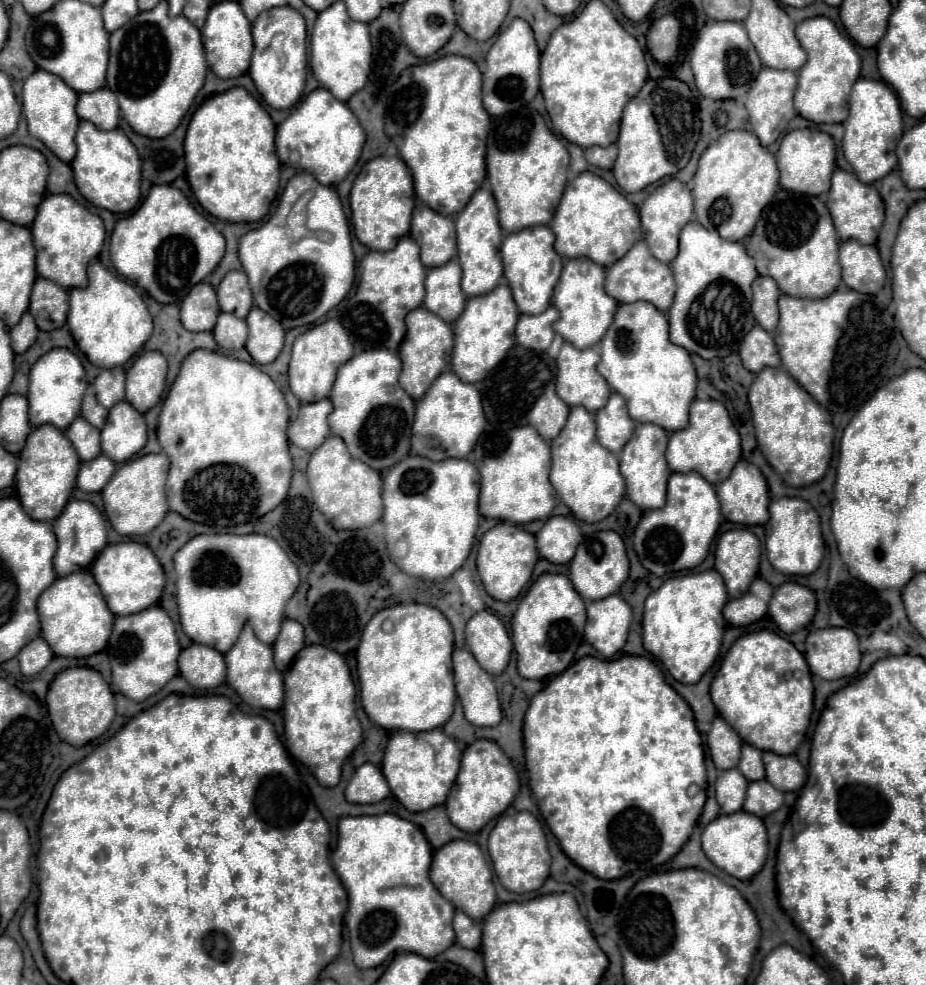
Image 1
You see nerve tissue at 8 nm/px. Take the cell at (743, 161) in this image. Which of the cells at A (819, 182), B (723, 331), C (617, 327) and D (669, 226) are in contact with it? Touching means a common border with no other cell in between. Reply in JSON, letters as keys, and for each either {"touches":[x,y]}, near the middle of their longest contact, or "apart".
{"A":{"touches":[777,168]},"B":{"touches":[716,231]},"C":"apart","D":{"touches":[693,201]}}

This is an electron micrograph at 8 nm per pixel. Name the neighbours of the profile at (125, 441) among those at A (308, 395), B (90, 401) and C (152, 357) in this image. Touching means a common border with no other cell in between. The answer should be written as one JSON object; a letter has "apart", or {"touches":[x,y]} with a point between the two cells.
{"A":"apart","B":{"touches":[106,419]},"C":{"touches":[133,406]}}

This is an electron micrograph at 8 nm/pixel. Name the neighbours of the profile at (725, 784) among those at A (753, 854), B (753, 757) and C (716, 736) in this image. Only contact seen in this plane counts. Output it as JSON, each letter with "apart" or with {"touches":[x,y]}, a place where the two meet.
{"A":{"touches":[732,812]},"B":{"touches":[742,774]},"C":{"touches":[728,768]}}

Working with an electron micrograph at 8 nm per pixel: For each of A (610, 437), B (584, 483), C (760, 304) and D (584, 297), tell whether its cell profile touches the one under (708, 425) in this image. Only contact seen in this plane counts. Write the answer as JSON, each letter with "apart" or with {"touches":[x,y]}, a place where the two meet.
{"A":"apart","B":"apart","C":"apart","D":"apart"}

